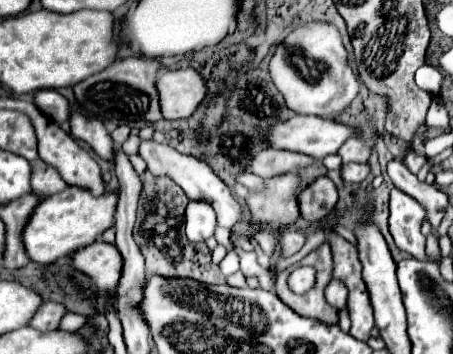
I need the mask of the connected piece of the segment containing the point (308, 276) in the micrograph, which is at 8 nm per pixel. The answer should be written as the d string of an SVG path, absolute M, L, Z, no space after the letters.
M311 267L294 270L288 278L288 286L292 292L303 294L311 289L316 281L316 271Z

